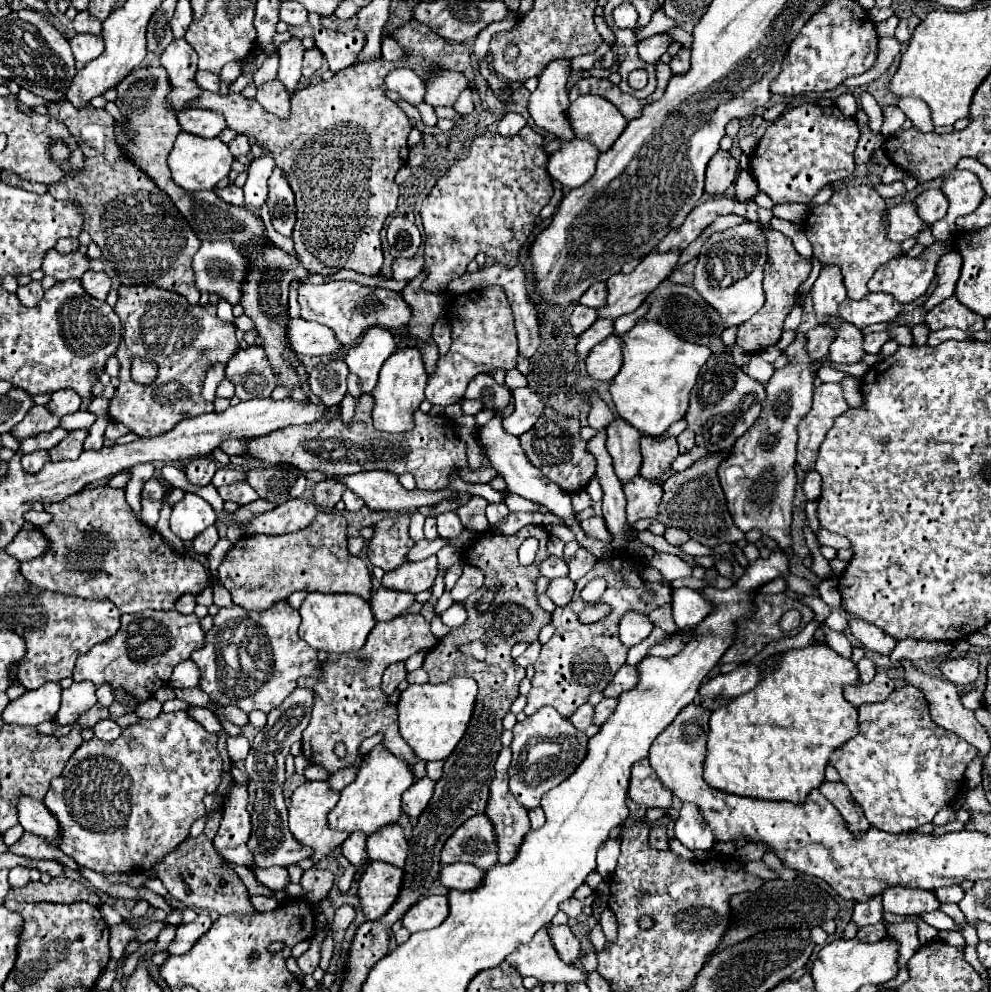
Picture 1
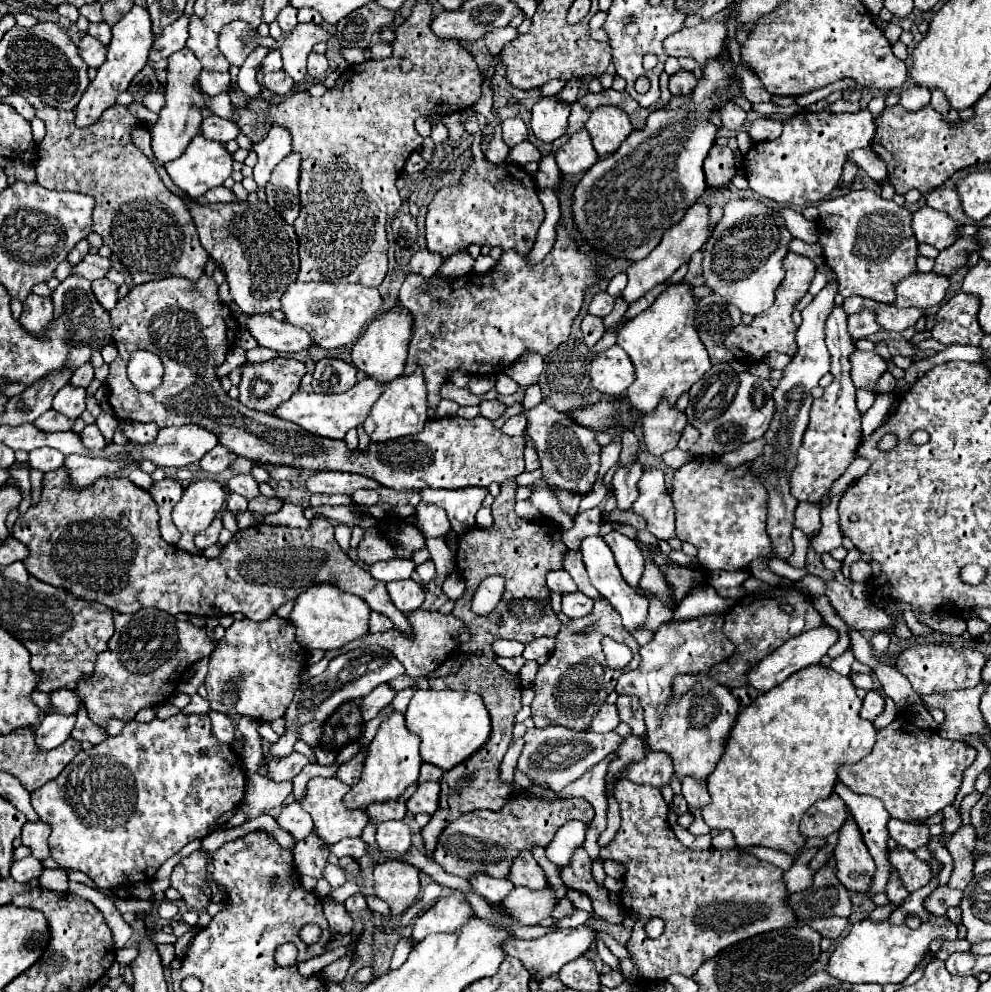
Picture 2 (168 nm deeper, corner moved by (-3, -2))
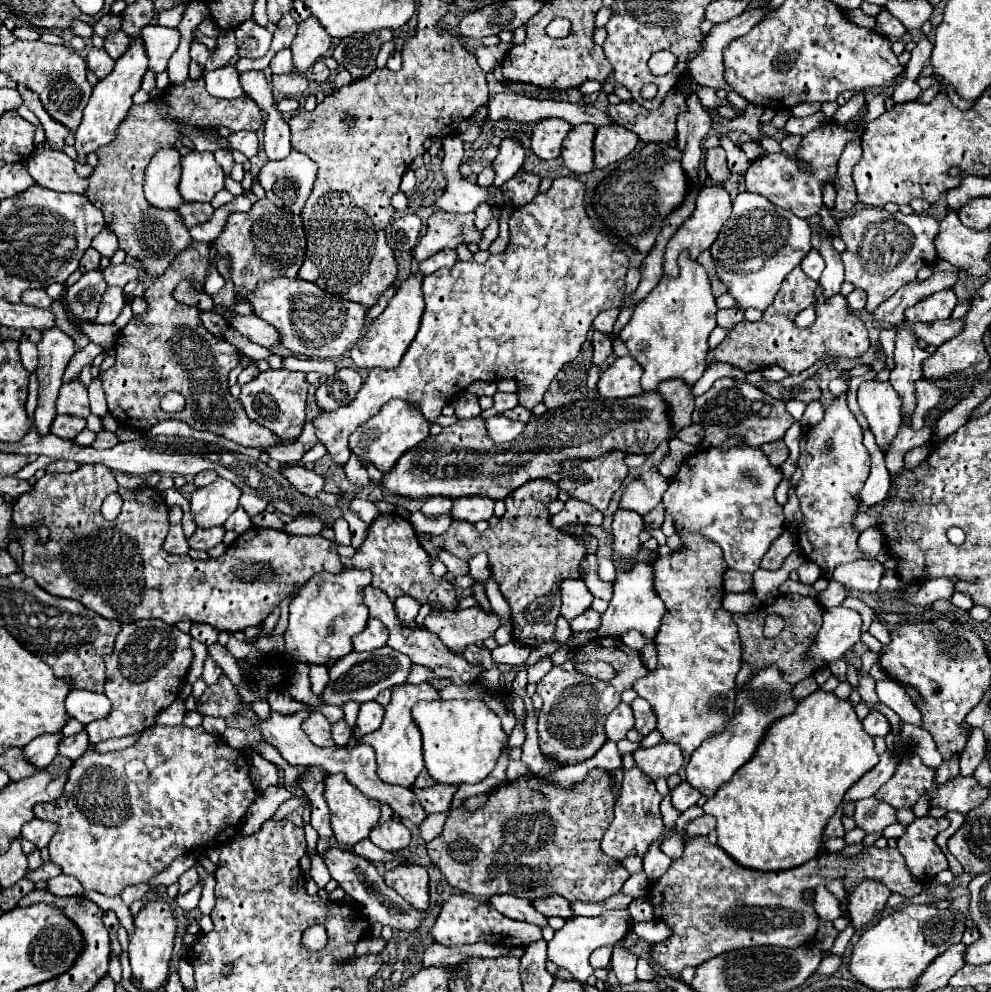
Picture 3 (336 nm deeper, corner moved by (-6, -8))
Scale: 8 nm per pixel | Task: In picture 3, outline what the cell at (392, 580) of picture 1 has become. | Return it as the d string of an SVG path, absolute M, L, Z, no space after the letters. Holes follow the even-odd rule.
M401 595L395 599L395 613L399 615L399 619L403 623L413 623L417 613L421 609L421 603L415 599L415 597L409 597L409 595Z

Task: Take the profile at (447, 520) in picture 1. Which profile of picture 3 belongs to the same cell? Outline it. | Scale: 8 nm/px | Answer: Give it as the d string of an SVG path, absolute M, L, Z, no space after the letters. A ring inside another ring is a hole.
M429 497L429 499L423 503L421 511L425 513L425 517L437 519L437 517L447 515L447 513L451 511L451 499L447 499L447 497Z

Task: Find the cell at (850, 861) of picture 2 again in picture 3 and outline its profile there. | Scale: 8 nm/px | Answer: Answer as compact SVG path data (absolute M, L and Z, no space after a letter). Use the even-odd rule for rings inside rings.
M875 879L859 881L847 897L847 911L851 913L855 929L867 925L879 911L883 911L891 891Z

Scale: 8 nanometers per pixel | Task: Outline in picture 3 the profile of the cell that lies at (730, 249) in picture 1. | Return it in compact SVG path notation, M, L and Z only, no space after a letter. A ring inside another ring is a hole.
M743 191L735 197L733 213L723 223L717 241L711 245L715 273L723 281L727 293L735 299L739 309L765 311L775 301L783 279L809 253L809 237L811 229L807 219L771 205L757 193Z

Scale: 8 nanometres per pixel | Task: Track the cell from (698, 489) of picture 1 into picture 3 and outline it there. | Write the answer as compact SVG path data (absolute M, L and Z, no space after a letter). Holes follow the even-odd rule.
M775 441L775 443L765 443L765 445L763 445L763 453L767 455L769 465L781 467L783 461L787 459L787 455L789 455L789 449L785 447L783 441Z

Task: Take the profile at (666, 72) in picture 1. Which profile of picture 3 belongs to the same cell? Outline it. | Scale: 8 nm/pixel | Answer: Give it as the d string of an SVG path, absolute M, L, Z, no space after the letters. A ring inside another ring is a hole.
M671 89L659 109L647 111L635 101L621 101L619 105L609 105L605 113L619 125L635 131L643 143L651 141L671 141L677 137L675 119L683 111L685 95Z

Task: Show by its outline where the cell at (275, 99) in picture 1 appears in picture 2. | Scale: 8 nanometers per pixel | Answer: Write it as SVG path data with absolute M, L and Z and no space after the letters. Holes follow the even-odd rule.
M276 71L272 75L264 75L264 87L276 95L288 95L294 89L294 81L286 71Z

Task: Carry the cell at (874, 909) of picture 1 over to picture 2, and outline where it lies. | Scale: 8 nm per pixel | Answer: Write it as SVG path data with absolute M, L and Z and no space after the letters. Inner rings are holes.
M840 781L836 783L834 793L840 799L844 799L844 803L848 805L848 809L862 833L862 839L864 839L870 855L876 861L872 893L886 891L886 883L888 883L890 869L892 869L892 865L888 861L888 847L886 847L888 821L890 821L888 811L880 803L880 799L868 797L868 795L856 795L850 787L844 787L844 783L840 783Z

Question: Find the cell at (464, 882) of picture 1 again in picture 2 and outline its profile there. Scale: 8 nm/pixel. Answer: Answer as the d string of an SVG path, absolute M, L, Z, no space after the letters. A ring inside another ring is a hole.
M474 875L470 879L470 885L476 893L486 897L488 901L502 901L508 897L508 891L512 891L512 883L508 879L494 879L488 875Z

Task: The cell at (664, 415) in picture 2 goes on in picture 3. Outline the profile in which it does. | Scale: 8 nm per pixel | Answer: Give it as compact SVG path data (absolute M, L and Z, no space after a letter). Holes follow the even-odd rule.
M663 381L657 389L661 397L667 403L669 409L669 421L671 421L671 435L669 439L675 439L677 433L691 425L691 413L693 413L693 395L691 387L683 385L683 381Z

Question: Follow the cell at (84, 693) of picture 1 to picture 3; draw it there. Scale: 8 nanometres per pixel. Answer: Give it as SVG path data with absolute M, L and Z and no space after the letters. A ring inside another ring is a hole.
M61 733L35 737L35 741L25 745L25 757L37 767L47 767L55 759L55 755L59 753L61 739L63 739Z

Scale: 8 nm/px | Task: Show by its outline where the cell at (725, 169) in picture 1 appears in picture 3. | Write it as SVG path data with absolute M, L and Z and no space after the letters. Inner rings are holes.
M715 147L715 149L707 151L705 167L707 167L707 173L709 173L709 177L713 179L715 185L725 183L729 179L729 175L731 175L731 171L727 167L727 159L725 159L723 147Z

